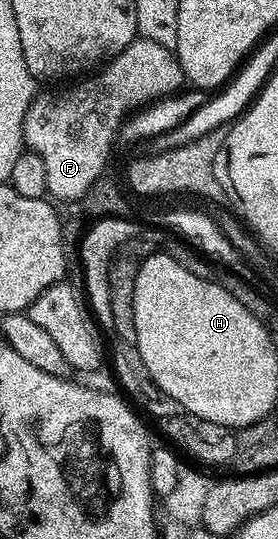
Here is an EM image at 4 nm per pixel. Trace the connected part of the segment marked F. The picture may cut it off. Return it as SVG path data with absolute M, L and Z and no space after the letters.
M136 37L135 41L129 43L120 54L110 59L107 68L100 78L84 77L79 80L84 82L79 82L76 86L67 86L64 90L51 90L48 94L36 93L35 99L29 104L29 112L25 112L23 141L30 153L41 156L41 161L45 164L47 194L52 199L82 199L88 188L99 178L104 177L106 170L103 169L107 166L111 145L116 145L119 128L128 115L132 115L140 108L148 107L160 98L182 91L185 86L183 69L175 57L174 50L161 48L161 44L153 44L153 40Z

